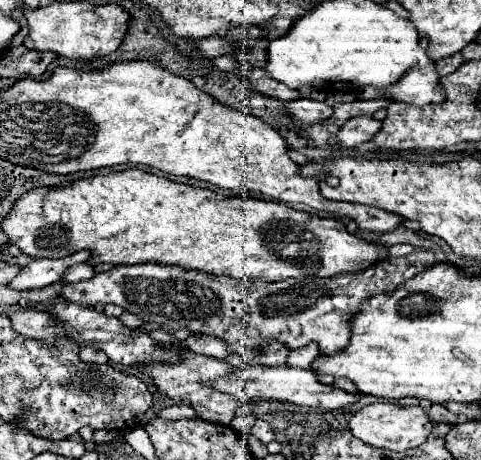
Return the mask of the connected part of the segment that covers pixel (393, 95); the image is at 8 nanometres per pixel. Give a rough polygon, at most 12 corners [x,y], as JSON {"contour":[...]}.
{"contour":[[419,35],[421,59],[389,89],[363,87],[359,99],[387,97],[423,107],[445,99]]}

